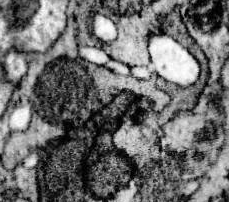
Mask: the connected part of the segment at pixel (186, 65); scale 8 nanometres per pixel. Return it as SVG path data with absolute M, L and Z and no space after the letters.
M155 30L149 34L149 56L153 70L167 82L185 88L195 84L199 78L199 62L193 58L193 54L163 32Z

